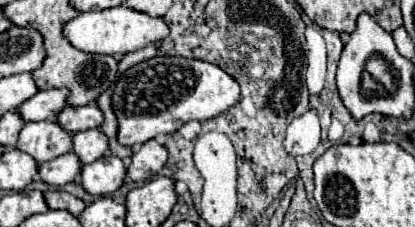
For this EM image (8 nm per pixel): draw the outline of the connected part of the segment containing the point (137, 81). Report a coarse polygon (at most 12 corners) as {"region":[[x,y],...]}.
{"region":[[151,58],[113,92],[123,146],[239,102],[203,60]]}

